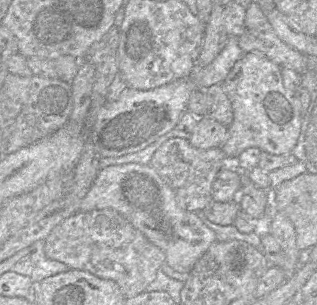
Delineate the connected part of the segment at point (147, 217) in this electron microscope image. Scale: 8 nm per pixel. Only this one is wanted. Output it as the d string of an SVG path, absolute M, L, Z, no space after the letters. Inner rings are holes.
M129 163L100 169L79 209L80 212L115 210L160 248L165 254L165 264L179 273L189 273L217 241L215 233L195 213L179 207L174 191L150 164Z

